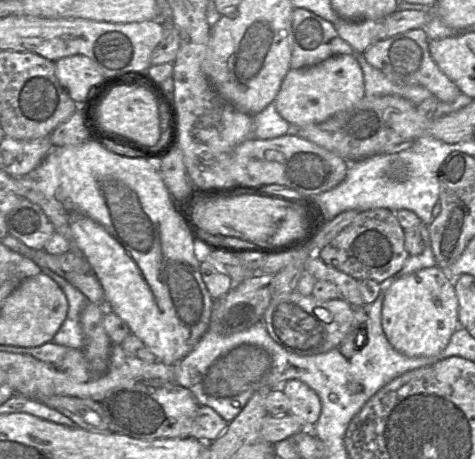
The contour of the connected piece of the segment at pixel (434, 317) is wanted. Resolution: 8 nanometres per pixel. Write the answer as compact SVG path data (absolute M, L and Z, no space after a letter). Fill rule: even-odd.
M438 266L398 278L385 293L381 322L391 346L408 357L440 354L459 328L454 280Z

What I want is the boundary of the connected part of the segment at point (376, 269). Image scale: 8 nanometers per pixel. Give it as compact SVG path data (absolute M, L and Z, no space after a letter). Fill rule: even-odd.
M386 208L361 211L350 225L322 248L319 258L357 281L374 280L380 284L399 272L408 259L404 236L396 212Z

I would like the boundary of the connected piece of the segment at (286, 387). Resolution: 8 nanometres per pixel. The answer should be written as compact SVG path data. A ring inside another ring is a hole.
M291 379L283 384L282 392L289 400L289 414L299 417L307 427L313 428L321 413L321 402L315 391L302 381Z

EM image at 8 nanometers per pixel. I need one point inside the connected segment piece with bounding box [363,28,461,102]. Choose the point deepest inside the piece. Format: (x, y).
(404, 58)

